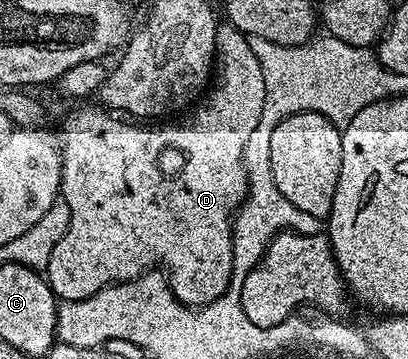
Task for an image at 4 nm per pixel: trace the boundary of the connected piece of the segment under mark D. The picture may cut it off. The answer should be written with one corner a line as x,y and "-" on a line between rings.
221,23
217,26
217,51
215,54
215,72
211,77
211,84
207,92
192,106
190,117
182,119
178,125
169,123
133,123
124,125
116,121
104,108
81,109
78,113
69,113
65,117
65,130
59,133
59,148
61,150
61,191
65,205
69,209
69,226
67,231
53,245
49,262
43,273
47,278
53,296
62,302
82,301
95,295
106,285
116,285
118,281
133,281
150,267
160,267
167,274
169,288
179,301
186,302
194,307
210,305
219,296
217,289
217,265
213,261
201,261
201,249
213,249
217,241
225,243
233,240
233,218
238,209
245,203
249,191
249,173
245,170
245,148
247,139
255,127
259,127
259,119
263,115
265,106
265,80
263,67
257,58
254,42
241,33
234,25

